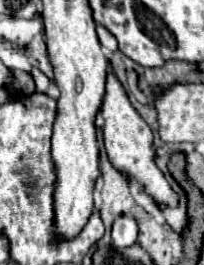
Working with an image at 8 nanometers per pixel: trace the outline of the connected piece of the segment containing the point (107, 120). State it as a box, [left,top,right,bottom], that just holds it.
[100,69,178,205]

